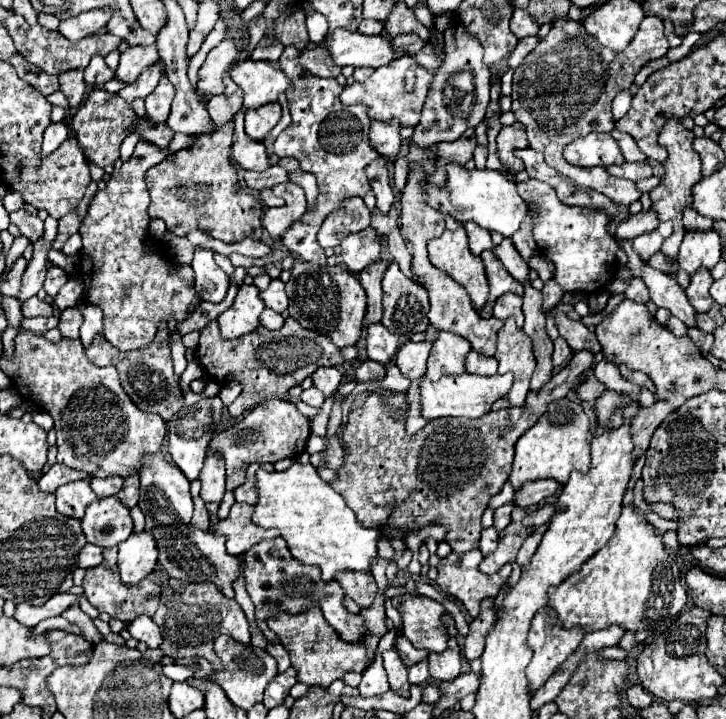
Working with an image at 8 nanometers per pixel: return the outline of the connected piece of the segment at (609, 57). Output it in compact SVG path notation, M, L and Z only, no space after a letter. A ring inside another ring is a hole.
M646 16L640 24L638 36L634 36L622 52L602 48L602 44L598 44L598 40L594 40L580 22L570 18L554 20L550 34L542 38L542 42L514 72L512 112L516 120L526 126L530 148L542 152L546 162L558 168L558 172L570 176L580 186L602 192L616 204L630 206L640 200L642 192L636 188L636 182L612 176L606 168L574 168L568 164L562 156L562 142L570 142L576 136L590 132L610 132L614 128L614 118L610 112L614 96L624 88L630 88L638 70L648 60L662 58L668 48L664 26L658 16Z

